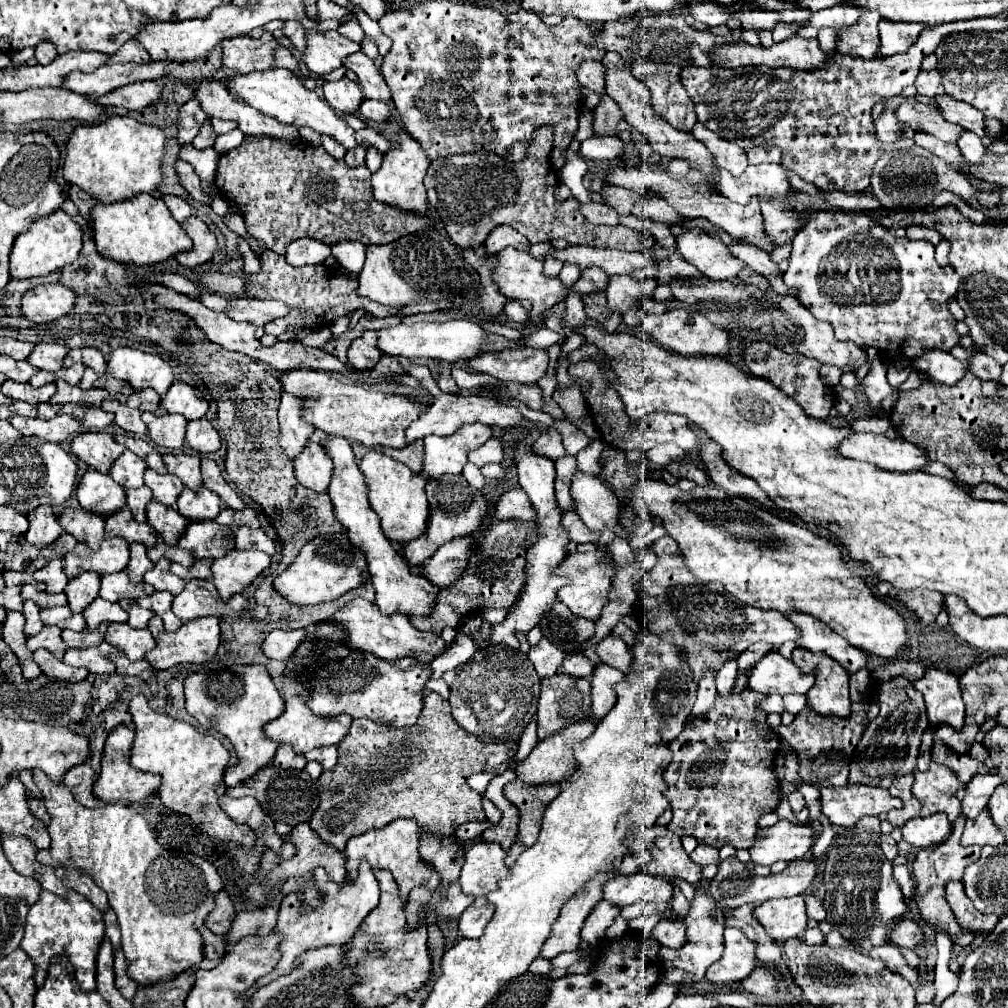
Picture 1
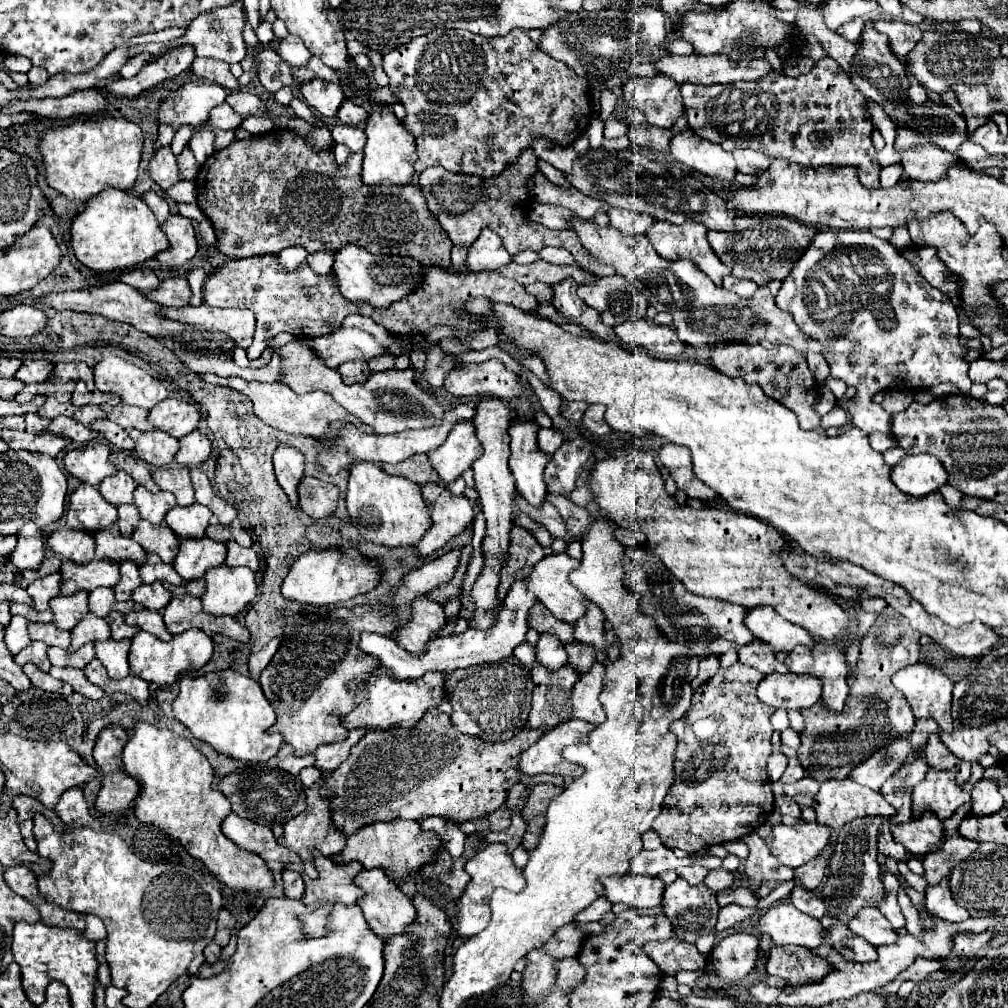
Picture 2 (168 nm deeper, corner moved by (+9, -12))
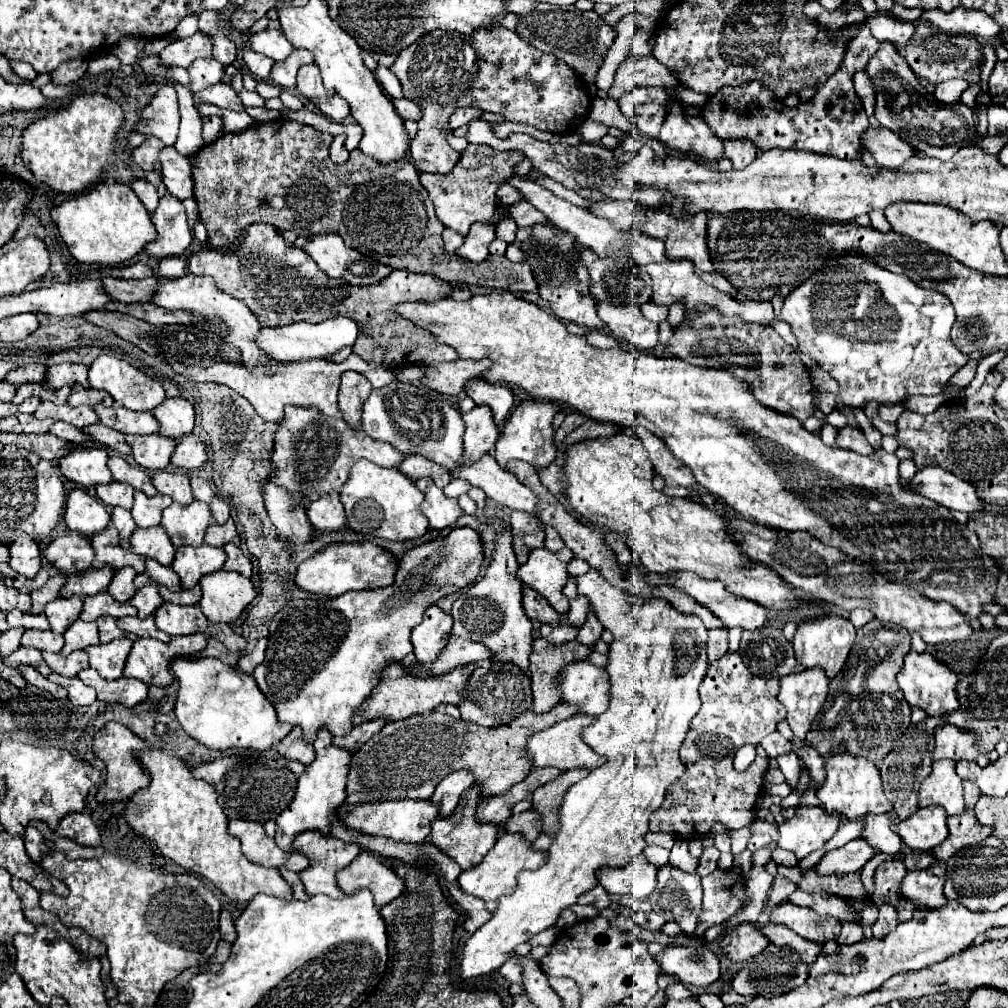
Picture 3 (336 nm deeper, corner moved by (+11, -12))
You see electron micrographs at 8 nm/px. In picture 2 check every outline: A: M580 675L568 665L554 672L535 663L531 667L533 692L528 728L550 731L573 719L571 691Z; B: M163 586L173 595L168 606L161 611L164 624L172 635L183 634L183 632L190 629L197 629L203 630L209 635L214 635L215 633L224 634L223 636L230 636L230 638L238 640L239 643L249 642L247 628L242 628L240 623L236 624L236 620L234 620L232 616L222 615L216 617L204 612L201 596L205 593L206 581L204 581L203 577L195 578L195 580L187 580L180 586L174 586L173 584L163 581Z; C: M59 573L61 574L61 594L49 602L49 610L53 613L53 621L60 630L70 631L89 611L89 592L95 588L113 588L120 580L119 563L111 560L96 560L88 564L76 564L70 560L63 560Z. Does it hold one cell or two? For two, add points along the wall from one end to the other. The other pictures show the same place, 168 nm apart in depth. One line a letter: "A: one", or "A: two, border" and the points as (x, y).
A: one
B: two, border (173, 596), (191, 594), (200, 598)
C: two, border (61, 593), (70, 594), (79, 590), (88, 593)

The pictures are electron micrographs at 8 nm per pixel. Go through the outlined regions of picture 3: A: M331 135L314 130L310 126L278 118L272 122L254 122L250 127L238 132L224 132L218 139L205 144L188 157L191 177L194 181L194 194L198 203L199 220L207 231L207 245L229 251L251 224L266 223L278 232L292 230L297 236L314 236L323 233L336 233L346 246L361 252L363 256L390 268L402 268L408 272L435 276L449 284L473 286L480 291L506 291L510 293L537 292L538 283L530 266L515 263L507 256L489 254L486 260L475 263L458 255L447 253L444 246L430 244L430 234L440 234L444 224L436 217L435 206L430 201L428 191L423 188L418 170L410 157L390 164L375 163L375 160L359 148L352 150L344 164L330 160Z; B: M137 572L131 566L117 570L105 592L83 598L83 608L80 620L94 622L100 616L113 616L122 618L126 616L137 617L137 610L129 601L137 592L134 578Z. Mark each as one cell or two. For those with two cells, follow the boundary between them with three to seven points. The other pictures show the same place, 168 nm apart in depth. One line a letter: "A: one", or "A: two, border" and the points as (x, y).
A: one
B: two, border (105, 592), (107, 591), (118, 601), (128, 602)

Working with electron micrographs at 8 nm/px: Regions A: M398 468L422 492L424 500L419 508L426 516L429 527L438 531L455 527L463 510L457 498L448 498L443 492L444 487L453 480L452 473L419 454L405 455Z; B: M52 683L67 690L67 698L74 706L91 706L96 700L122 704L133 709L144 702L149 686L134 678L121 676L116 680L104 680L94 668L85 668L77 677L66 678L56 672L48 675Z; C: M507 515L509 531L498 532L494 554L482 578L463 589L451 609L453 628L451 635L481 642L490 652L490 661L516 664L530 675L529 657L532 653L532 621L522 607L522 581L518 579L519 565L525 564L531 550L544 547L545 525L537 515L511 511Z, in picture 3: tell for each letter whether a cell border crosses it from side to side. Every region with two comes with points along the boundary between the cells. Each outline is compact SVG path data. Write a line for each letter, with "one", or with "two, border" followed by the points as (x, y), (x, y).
A: two, border (412, 480), (427, 476), (442, 489)
B: two, border (77, 677), (93, 689), (97, 698)
C: two, border (510, 530), (512, 538), (511, 548), (519, 564)

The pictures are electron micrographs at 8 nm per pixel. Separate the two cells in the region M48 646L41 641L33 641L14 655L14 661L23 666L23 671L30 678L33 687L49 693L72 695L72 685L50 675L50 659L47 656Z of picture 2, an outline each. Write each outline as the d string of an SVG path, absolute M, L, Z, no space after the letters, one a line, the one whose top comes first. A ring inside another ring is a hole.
M33 641L14 655L14 661L20 666L27 663L36 664L42 671L49 673L51 668L50 659L47 656L48 646L41 641Z
M24 664L23 671L26 673L26 676L30 678L33 687L42 689L42 691L65 695L72 695L72 693L74 693L72 685L63 682L63 680L58 680L57 678L52 677L50 673L46 673L38 668L36 664Z

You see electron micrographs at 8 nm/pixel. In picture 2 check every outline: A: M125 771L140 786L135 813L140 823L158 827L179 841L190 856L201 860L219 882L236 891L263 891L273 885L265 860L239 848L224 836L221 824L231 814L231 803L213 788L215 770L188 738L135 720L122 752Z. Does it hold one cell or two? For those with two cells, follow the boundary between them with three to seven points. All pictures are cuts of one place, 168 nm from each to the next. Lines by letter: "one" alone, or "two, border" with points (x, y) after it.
A: one

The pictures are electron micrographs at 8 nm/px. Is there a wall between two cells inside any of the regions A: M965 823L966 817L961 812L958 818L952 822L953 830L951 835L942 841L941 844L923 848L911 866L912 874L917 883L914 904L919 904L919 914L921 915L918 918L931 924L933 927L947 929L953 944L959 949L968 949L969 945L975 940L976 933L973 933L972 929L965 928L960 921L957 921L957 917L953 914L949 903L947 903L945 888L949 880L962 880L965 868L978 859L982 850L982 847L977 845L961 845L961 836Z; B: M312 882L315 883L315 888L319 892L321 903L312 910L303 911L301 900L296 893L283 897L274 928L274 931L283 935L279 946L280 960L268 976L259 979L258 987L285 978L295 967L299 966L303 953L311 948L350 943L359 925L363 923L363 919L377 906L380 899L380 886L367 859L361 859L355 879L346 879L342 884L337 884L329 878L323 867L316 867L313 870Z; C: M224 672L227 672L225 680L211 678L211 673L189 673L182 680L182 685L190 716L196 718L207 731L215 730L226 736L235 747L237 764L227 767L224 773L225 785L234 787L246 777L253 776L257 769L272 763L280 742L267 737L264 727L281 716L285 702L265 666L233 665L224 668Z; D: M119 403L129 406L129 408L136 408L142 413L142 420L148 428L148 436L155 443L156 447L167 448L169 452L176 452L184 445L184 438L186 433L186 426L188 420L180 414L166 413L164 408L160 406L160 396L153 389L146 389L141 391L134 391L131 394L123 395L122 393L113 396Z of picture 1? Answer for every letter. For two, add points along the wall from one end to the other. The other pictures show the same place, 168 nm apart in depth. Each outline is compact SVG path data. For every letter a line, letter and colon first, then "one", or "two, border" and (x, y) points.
A: one
B: one
C: one
D: two, border (141, 412), (150, 411), (156, 415), (166, 413)

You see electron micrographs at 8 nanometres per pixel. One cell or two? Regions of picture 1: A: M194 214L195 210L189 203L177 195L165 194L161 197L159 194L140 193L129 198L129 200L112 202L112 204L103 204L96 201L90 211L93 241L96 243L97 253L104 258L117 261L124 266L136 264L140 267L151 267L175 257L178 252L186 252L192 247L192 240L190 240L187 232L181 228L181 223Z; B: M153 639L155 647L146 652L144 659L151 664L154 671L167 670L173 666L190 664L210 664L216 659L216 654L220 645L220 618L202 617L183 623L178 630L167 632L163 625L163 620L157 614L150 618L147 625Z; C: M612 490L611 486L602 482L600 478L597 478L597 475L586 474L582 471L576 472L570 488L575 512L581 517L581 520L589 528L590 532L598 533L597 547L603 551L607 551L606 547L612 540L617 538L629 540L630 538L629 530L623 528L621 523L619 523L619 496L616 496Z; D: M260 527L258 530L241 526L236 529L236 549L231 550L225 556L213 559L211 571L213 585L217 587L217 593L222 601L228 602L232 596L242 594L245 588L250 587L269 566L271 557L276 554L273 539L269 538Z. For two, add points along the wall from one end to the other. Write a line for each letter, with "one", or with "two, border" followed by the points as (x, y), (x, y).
A: two, border (162, 196), (162, 200), (170, 215), (180, 223)
B: one
C: one
D: two, border (235, 549), (259, 549), (271, 556)

